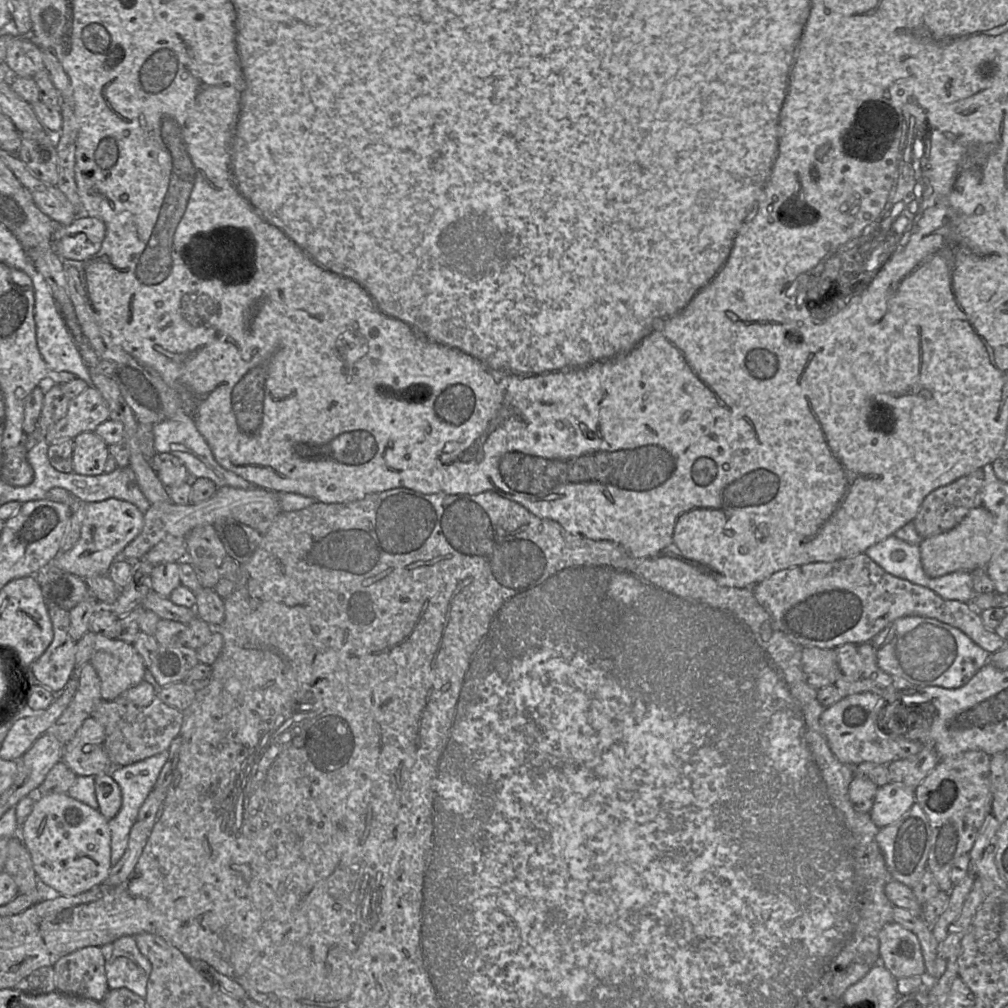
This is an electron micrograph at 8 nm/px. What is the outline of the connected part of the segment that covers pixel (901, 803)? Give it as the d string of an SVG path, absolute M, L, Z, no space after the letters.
M887 783L878 787L869 813L873 822L882 828L897 821L915 803L914 788Z

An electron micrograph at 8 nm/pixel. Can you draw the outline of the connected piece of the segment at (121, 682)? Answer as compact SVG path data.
M95 634L89 663L100 679L103 701L113 701L142 680L145 665L132 644Z

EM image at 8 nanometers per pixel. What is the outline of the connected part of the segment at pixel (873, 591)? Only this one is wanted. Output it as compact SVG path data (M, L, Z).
M865 553L830 562L813 562L778 571L751 587L777 629L803 648L836 649L848 643L871 642L893 621L906 616L934 618L966 634L993 654L1006 640L987 629L970 603L946 600L934 591L895 577Z

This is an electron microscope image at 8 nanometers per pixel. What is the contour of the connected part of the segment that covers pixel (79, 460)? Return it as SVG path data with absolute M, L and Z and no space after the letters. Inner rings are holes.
M82 432L73 440L73 472L86 476L105 473L110 456L108 444L94 432Z

